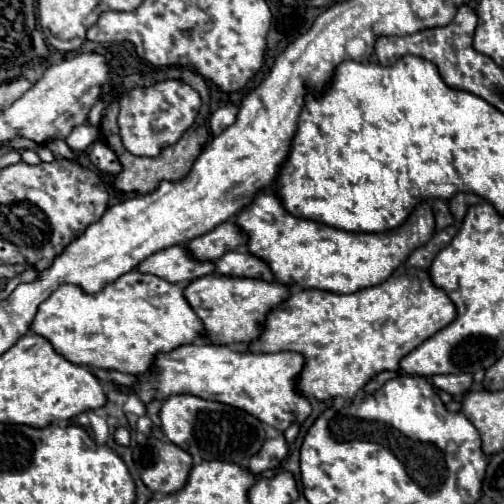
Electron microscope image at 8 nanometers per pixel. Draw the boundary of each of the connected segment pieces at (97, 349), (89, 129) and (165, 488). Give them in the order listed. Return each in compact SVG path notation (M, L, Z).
M132 270L120 276L116 282L104 286L96 294L84 294L74 284L62 284L40 304L38 314L32 322L32 330L48 338L54 350L74 364L142 376L154 370L156 354L174 350L184 342L196 342L196 338L206 338L204 324L200 322L200 318L196 318L196 312L188 306L188 300L184 298L184 288L186 284L172 284L160 276L144 274L140 270Z
M82 124L82 126L76 126L68 138L66 138L66 144L74 150L74 152L84 152L98 136L98 130L90 124Z
M148 438L146 444L134 448L134 462L142 472L144 484L152 492L172 494L180 490L190 474L192 456L168 442L168 438Z

